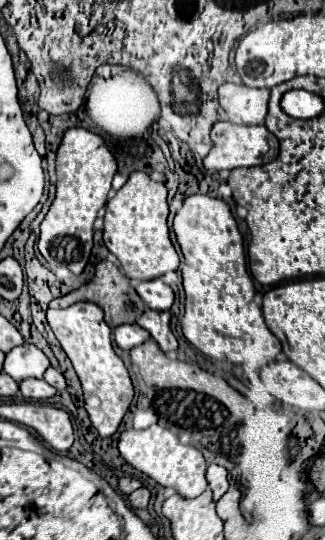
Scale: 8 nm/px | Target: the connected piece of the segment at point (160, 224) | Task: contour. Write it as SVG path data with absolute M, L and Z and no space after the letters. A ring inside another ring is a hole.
M132 172L128 182L108 200L104 216L104 244L120 260L122 270L132 280L154 280L178 270L180 256L168 236L166 186L150 180L144 172Z

